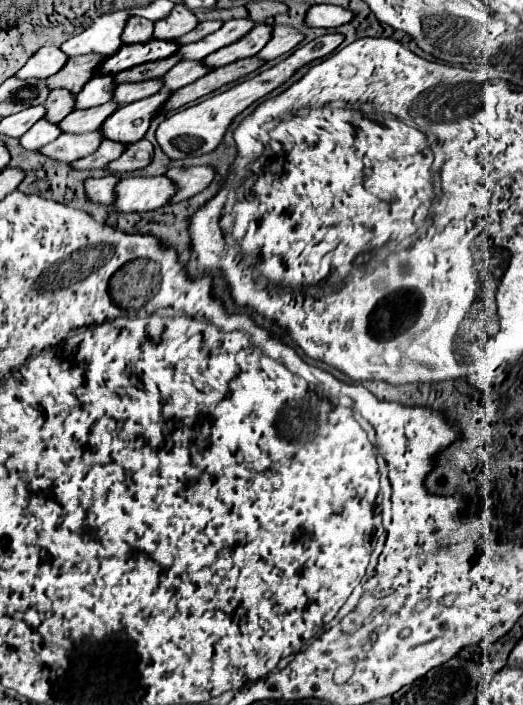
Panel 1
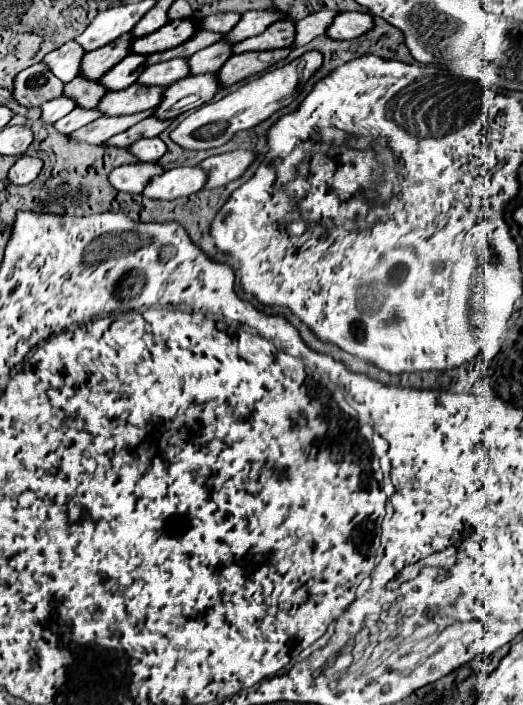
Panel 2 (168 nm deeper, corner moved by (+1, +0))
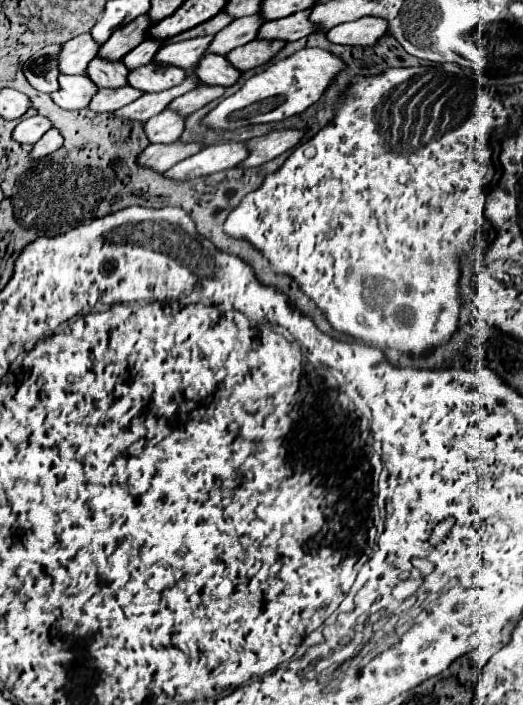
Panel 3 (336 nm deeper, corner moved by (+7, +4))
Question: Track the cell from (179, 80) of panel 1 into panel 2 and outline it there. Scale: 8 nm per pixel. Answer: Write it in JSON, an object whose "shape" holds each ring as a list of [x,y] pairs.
{"shape":[[[217,42],[207,46],[205,50],[199,50],[189,58],[189,68],[191,74],[207,74],[207,72],[217,72],[227,58],[231,56],[231,44],[227,42]]]}

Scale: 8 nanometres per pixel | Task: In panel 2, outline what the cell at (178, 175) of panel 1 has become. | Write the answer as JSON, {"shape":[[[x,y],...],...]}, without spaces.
{"shape":[[[235,150],[235,152],[227,152],[227,154],[219,154],[203,160],[199,164],[199,168],[207,172],[207,182],[203,188],[213,190],[213,188],[225,186],[231,180],[237,180],[253,162],[253,156],[255,152],[251,150]]]}

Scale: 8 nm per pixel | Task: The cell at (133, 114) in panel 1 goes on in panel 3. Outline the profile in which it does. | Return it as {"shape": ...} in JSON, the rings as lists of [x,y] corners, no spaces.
{"shape":[[[209,52],[205,58],[201,58],[201,62],[197,64],[197,76],[201,76],[201,84],[221,84],[221,86],[233,86],[239,76],[241,70],[237,70],[227,56],[221,54],[213,54]]]}

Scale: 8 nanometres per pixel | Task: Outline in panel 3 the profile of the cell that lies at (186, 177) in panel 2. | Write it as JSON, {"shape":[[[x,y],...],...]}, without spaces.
{"shape":[[[221,142],[203,148],[201,152],[177,162],[165,176],[175,180],[207,176],[213,172],[221,172],[233,166],[239,166],[249,156],[249,148],[245,142]]]}

